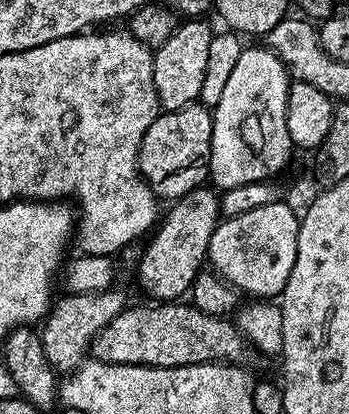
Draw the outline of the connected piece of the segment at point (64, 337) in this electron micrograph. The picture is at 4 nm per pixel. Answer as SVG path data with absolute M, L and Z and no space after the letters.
M110 288L99 293L90 294L71 294L67 292L62 295L64 298L60 302L58 299L52 305L41 326L45 356L52 370L56 372L70 372L83 365L91 349L91 341L97 336L97 332L101 332L101 328L105 328L105 324L109 324L109 320L113 320L113 316L117 316L128 305L129 299L117 289Z

